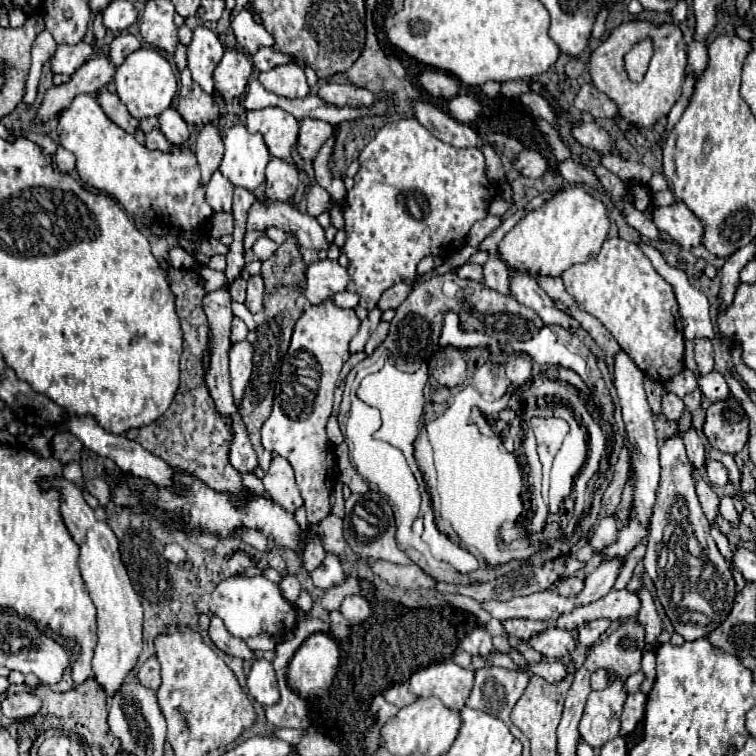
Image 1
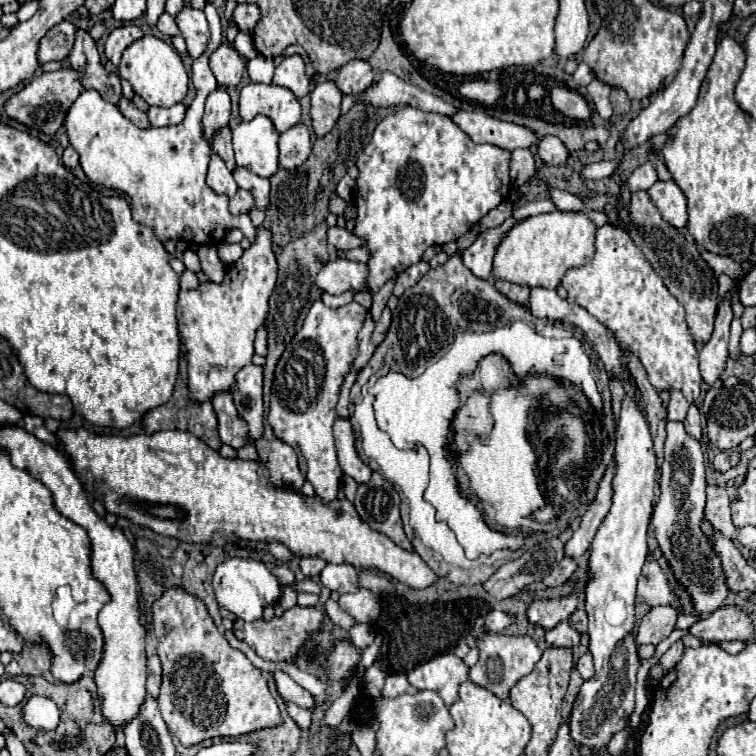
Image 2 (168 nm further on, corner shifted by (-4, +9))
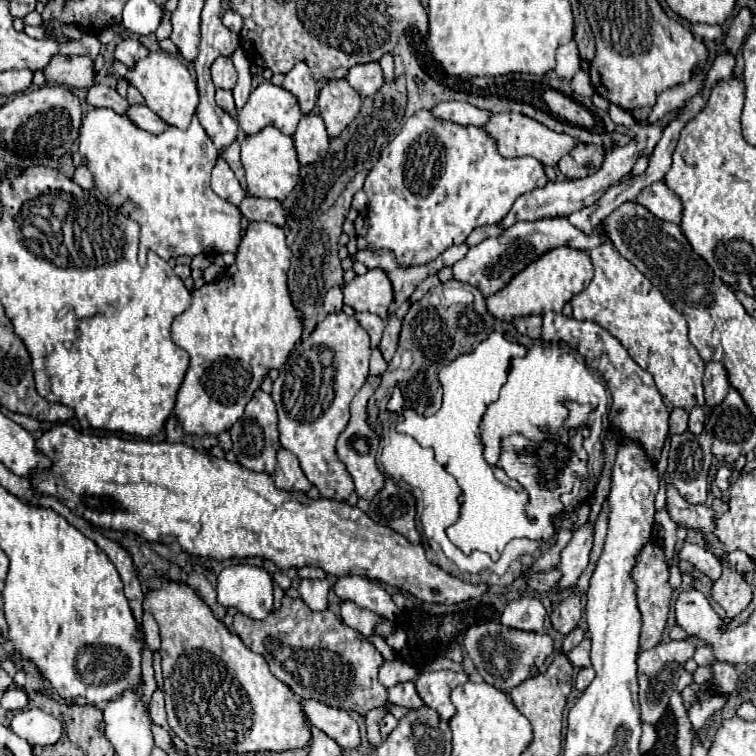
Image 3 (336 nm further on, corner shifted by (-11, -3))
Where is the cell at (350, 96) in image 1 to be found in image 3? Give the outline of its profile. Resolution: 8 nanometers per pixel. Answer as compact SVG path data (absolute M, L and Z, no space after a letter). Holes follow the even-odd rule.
M377 62L371 64L361 64L353 66L347 74L347 82L355 92L359 92L361 98L373 96L381 86L383 86L383 76L381 76L381 66Z

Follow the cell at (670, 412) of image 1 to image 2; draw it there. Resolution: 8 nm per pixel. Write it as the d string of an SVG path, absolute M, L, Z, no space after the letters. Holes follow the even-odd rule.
M670 392L668 420L684 420L686 412L688 412L688 402L684 400L682 392Z

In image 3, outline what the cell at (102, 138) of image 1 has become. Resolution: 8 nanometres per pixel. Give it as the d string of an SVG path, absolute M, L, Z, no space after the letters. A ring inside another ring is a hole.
M91 108L83 116L83 126L79 130L79 154L83 164L89 168L95 180L95 188L115 206L119 206L121 214L139 222L141 238L139 238L139 256L143 258L147 250L157 252L163 260L177 258L181 254L197 256L197 254L235 254L241 244L241 212L237 206L219 198L211 186L211 170L219 158L211 138L199 124L199 120L191 120L187 130L169 128L163 134L151 134L135 126L127 116L119 116L111 112L111 108Z

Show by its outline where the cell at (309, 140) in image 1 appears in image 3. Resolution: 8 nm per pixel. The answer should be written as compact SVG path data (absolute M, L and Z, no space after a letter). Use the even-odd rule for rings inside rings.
M341 78L341 80L331 80L321 88L317 106L319 106L319 116L325 122L329 138L335 138L359 114L361 98L347 84L347 80Z

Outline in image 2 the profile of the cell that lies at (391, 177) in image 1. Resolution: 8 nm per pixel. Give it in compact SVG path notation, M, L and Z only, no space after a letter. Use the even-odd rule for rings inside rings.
M402 106L394 114L386 116L374 130L374 136L366 150L358 156L358 180L356 198L358 208L354 234L366 240L366 248L372 258L368 262L368 286L372 294L384 286L384 282L396 278L408 266L420 262L424 250L432 244L446 244L458 240L464 230L476 224L492 208L496 208L510 192L510 154L504 148L492 144L476 144L472 138L448 116L420 112L412 106Z

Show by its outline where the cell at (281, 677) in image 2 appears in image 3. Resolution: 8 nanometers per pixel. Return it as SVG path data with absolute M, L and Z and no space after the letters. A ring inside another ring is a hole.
M301 700L301 704L309 724L331 736L339 746L351 750L359 744L357 722L345 710L331 708L319 700Z

